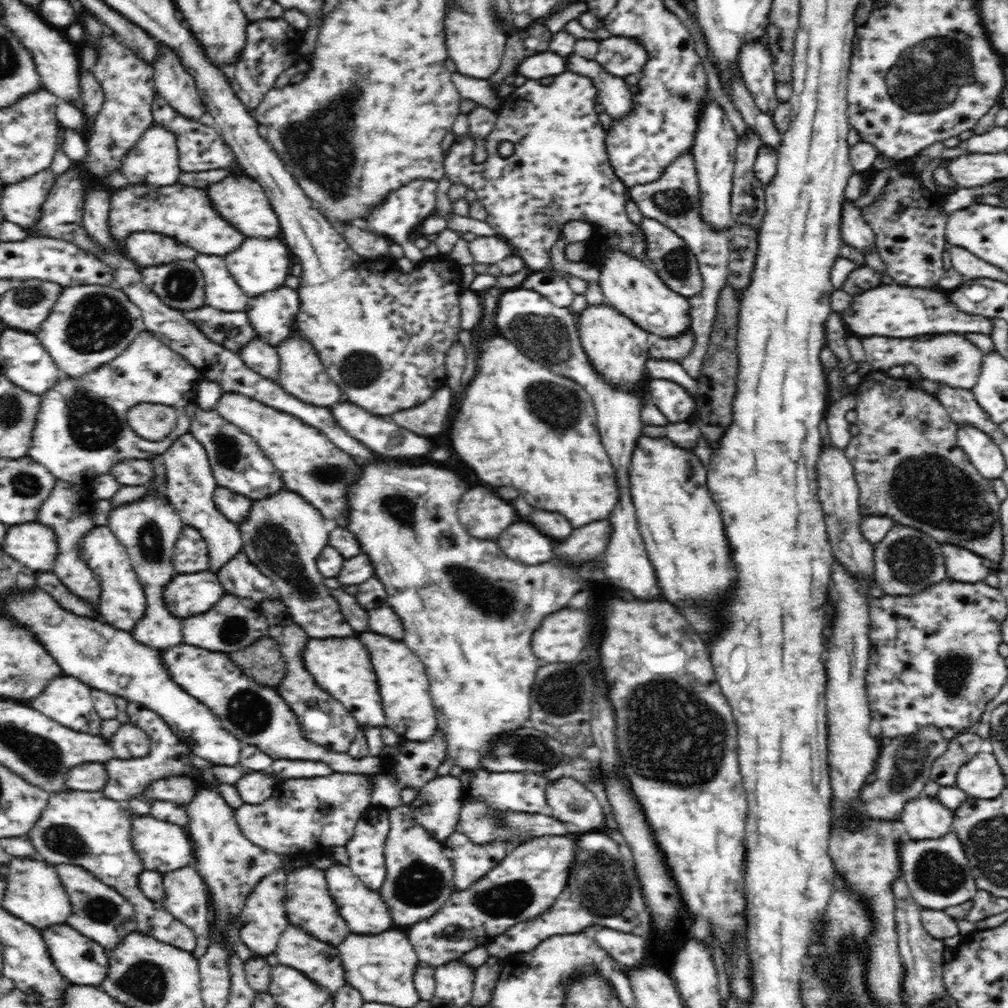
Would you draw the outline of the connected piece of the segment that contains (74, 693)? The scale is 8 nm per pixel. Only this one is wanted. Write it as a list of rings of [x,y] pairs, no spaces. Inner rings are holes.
[[[62,675],[59,678],[52,679],[44,687],[42,694],[36,697],[36,700],[30,700],[30,706],[34,706],[36,710],[44,713],[48,718],[55,720],[57,723],[60,722],[60,724],[72,730],[91,735],[100,735],[102,717],[95,711],[91,692],[92,689],[81,680]]]

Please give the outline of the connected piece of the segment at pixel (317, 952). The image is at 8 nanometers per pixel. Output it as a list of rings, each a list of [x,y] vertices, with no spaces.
[[[289,924],[284,929],[273,953],[277,956],[280,965],[303,972],[312,983],[324,986],[332,998],[338,993],[338,990],[342,989],[342,986],[345,986],[345,970],[337,947],[310,936],[297,926]]]

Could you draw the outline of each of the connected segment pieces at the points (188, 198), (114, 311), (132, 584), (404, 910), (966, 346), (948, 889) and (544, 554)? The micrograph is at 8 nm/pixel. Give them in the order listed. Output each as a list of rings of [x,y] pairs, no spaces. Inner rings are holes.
[[[176,183],[168,186],[152,186],[152,185],[126,185],[121,189],[111,190],[111,210],[109,214],[110,231],[112,235],[123,244],[124,238],[134,234],[134,232],[160,232],[160,234],[168,234],[172,238],[176,238],[182,244],[192,246],[198,252],[212,252],[216,256],[224,256],[230,254],[232,250],[236,250],[242,242],[244,242],[244,234],[240,234],[238,230],[234,230],[230,224],[226,224],[210,206],[210,200],[206,196],[206,189],[196,188],[192,186]]]
[[[93,284],[64,287],[62,294],[56,299],[51,315],[40,323],[34,333],[47,349],[52,360],[55,360],[57,368],[63,370],[68,377],[76,378],[114,360],[121,352],[124,352],[125,348],[128,348],[143,327],[139,305],[134,304],[122,289]]]
[[[101,525],[94,528],[92,532],[88,532],[86,537],[82,536],[80,547],[82,547],[80,551],[82,551],[84,559],[96,573],[100,582],[101,594],[98,612],[102,622],[108,623],[118,630],[132,632],[146,614],[147,600],[144,589],[137,579],[136,566],[129,559],[124,544],[118,541],[107,525]]]
[[[408,804],[389,809],[389,833],[384,856],[387,876],[377,891],[391,911],[396,928],[407,929],[410,925],[427,919],[453,895],[453,868],[440,843],[415,819]]]
[[[959,333],[936,334],[925,341],[914,341],[912,337],[910,340],[896,340],[886,336],[864,336],[861,342],[873,370],[887,372],[897,364],[914,364],[920,378],[932,380],[935,385],[944,383],[952,388],[971,389],[983,366],[982,351]]]
[[[948,831],[937,839],[903,839],[898,847],[901,874],[915,901],[923,908],[944,911],[967,900],[973,900],[979,888],[975,883],[964,845],[957,834]]]
[[[512,524],[498,538],[498,546],[506,556],[525,565],[542,564],[552,558],[552,542],[536,528],[526,524]]]

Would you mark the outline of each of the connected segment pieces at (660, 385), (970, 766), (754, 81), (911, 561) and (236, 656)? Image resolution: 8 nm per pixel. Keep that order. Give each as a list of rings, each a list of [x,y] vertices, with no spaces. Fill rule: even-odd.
[[[652,379],[646,390],[669,423],[689,420],[697,409],[695,398],[689,396],[688,390],[671,380]]]
[[[981,750],[960,767],[955,787],[974,799],[993,799],[1006,788],[1004,775],[996,755]]]
[[[764,39],[744,44],[738,58],[741,78],[750,91],[754,103],[772,117],[774,108],[779,106],[776,95],[778,86],[773,70],[774,59]]]
[[[894,526],[874,548],[877,591],[892,596],[914,595],[948,579],[943,545],[924,532],[908,526]]]
[[[266,636],[255,644],[228,653],[244,673],[262,685],[277,686],[286,675],[287,664],[278,643]]]

